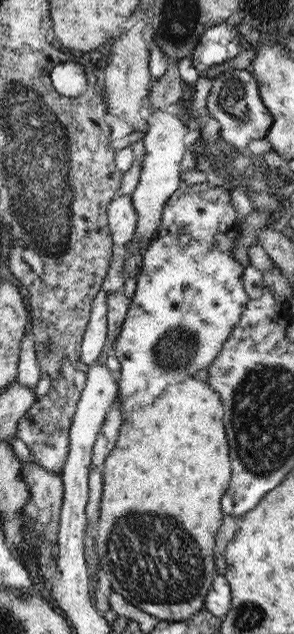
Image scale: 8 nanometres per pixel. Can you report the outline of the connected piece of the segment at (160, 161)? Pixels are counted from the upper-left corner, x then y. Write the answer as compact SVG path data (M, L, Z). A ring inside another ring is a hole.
M155 110L150 111L147 123L148 129L140 135L146 152L143 156L139 185L130 195L137 214L132 241L148 241L158 231L159 224L162 223L161 211L166 207L165 201L170 199L179 187L179 165L187 151L183 139L189 129L185 123L181 123L179 119L171 119L171 115L165 111Z

